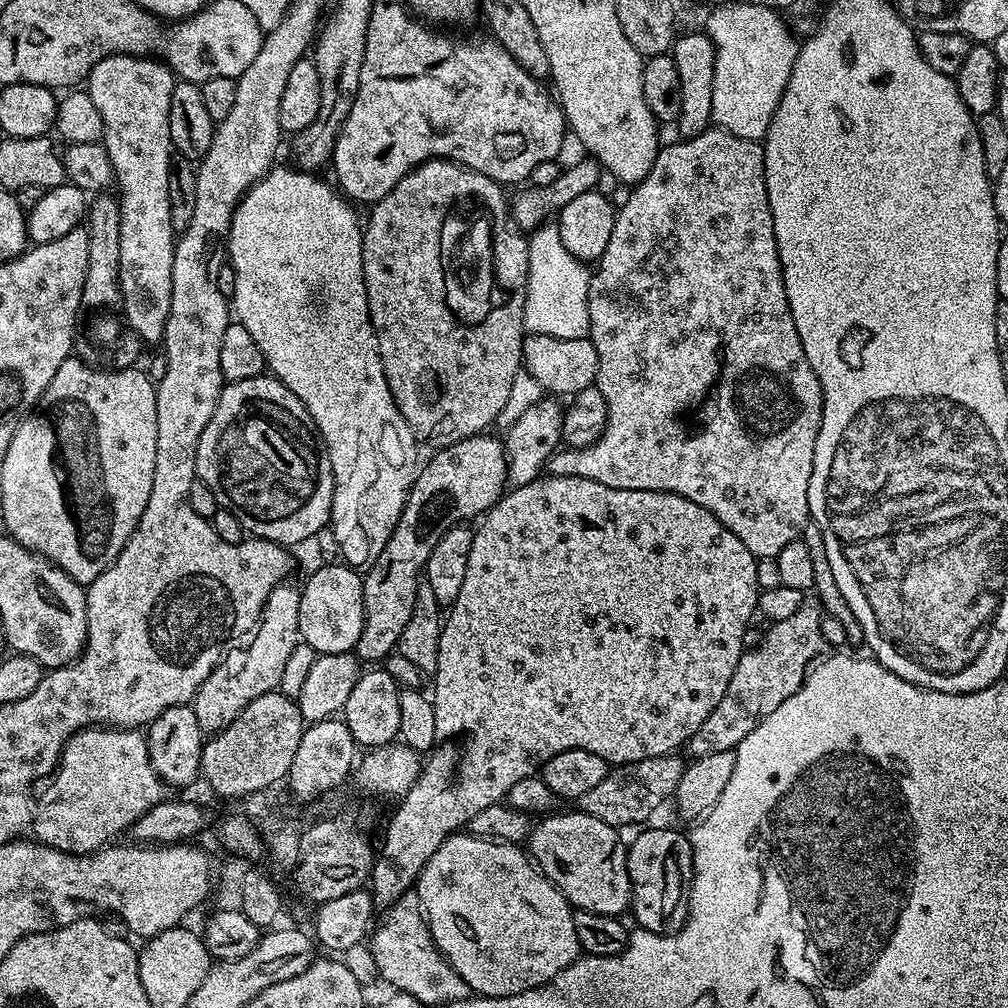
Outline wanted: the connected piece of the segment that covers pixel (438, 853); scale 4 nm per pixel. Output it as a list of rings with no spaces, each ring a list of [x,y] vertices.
[[[453,834],[448,836],[430,854],[430,862],[420,871],[419,878],[416,879],[414,891],[420,899],[420,907],[427,919],[428,929],[434,938],[440,953],[450,962],[450,966],[456,971],[464,981],[467,982],[469,989],[477,996],[509,996],[510,994],[522,994],[531,988],[542,986],[550,982],[566,966],[570,966],[581,955],[582,949],[578,942],[578,934],[574,934],[573,907],[552,883],[546,879],[543,872],[536,867],[535,863],[530,862],[527,851],[519,844],[503,844],[501,840],[478,840],[471,834]]]

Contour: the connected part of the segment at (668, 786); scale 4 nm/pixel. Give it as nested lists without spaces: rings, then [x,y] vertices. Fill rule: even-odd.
[[[668,753],[609,769],[606,778],[598,782],[598,786],[594,786],[589,793],[582,794],[582,798],[576,801],[579,811],[593,814],[617,829],[647,823],[646,820],[675,795],[686,767],[685,760],[679,756],[677,753]]]

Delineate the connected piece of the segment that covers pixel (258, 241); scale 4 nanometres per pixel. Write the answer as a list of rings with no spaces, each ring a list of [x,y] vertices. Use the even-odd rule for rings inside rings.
[[[295,166],[280,167],[273,167],[272,171],[265,174],[241,198],[240,203],[232,212],[232,225],[226,241],[226,256],[230,261],[230,267],[234,270],[234,294],[230,297],[230,304],[234,309],[235,319],[242,326],[246,326],[246,330],[250,330],[250,338],[258,346],[258,350],[262,350],[267,371],[282,381],[300,399],[302,406],[306,406],[314,426],[320,432],[320,436],[324,440],[324,447],[328,449],[332,477],[334,478],[330,533],[332,532],[337,546],[340,547],[339,559],[350,568],[364,570],[369,564],[375,562],[378,554],[382,554],[386,542],[390,542],[390,534],[402,514],[404,503],[408,501],[408,494],[412,490],[412,483],[416,481],[418,471],[418,463],[416,464],[418,441],[413,436],[408,423],[402,418],[402,414],[390,394],[390,386],[386,382],[386,374],[380,357],[380,347],[376,341],[376,331],[372,329],[372,319],[368,313],[364,267],[362,266],[364,233],[361,217],[360,220],[356,217],[355,210],[357,211],[357,209],[331,183],[328,185],[326,181],[319,180],[319,175],[305,172]],[[272,220],[297,220],[300,223],[300,228],[275,228],[272,225]]]

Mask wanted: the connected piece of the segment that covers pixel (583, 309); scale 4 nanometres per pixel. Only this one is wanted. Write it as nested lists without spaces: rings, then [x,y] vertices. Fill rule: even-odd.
[[[545,222],[528,236],[528,285],[524,303],[524,331],[550,338],[585,338],[590,330],[588,291],[592,272],[585,261],[574,258],[562,242],[555,223]]]

